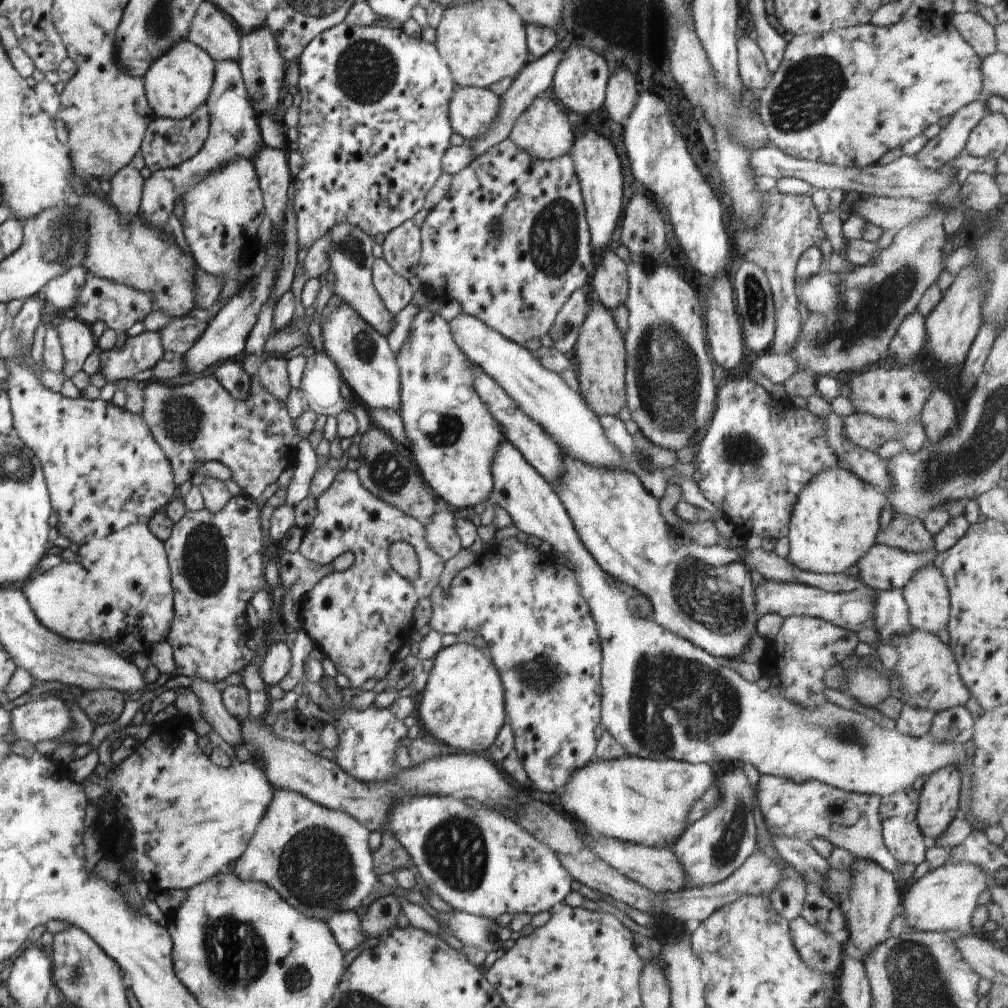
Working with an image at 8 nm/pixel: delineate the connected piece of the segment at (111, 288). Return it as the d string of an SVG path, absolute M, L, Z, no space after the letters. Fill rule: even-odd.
M88 274L83 290L79 292L79 301L75 302L73 312L75 317L85 325L93 326L102 321L108 328L116 330L118 334L126 333L137 322L143 322L153 311L153 299L149 293L136 291L134 288Z

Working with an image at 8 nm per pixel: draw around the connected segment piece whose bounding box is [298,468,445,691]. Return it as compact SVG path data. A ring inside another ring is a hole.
M342 470L335 474L332 484L316 501L317 514L303 536L299 553L314 564L330 564L344 552L354 554L353 564L342 572L332 571L323 576L306 596L298 615L302 616L302 626L313 643L318 646L324 656L334 662L337 672L348 677L349 684L355 691L366 680L374 678L383 681L394 663L394 658L404 645L408 644L413 633L412 614L420 598L428 598L438 585L438 579L444 567L444 561L429 548L424 540L424 526L416 518L404 514L399 508L384 502L368 492L356 471ZM396 541L404 541L412 545L419 562L419 573L416 580L402 578L389 566L389 546Z

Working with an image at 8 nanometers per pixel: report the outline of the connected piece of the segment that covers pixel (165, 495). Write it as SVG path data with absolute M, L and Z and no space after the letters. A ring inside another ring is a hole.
M24 357L6 359L4 362L8 369L5 381L8 384L7 395L13 414L13 428L42 463L51 505L56 509L55 526L64 538L80 546L92 537L104 538L110 533L126 529L128 525L148 523L178 495L170 461L140 415L100 397L93 401L81 396L71 399L51 389L42 388Z

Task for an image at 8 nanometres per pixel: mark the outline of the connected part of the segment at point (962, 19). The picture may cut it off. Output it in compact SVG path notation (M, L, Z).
M977 12L955 13L949 16L955 29L981 58L997 51L995 26L990 25Z

